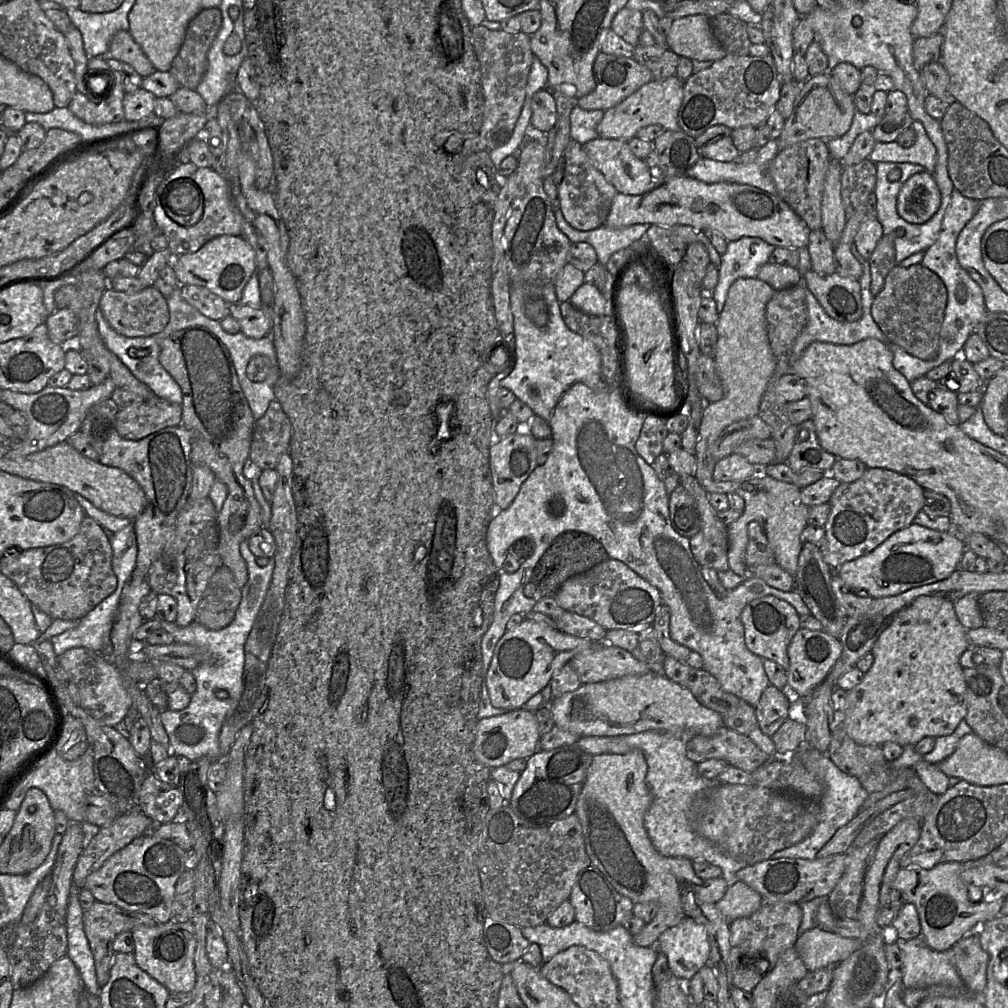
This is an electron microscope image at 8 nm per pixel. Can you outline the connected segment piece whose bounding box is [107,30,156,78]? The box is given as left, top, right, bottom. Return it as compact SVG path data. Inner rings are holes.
M125 30L117 32L112 37L107 57L129 64L143 78L156 71L140 45L134 40L130 32Z

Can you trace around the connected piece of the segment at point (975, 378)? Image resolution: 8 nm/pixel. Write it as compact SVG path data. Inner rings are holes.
M955 357L951 360L951 370L939 385L957 394L968 393L982 389L983 380L975 371L973 364L965 357Z

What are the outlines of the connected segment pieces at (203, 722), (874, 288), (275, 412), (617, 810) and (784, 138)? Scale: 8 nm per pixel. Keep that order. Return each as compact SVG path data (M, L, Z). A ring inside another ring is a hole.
M248 540L240 544L240 553L247 565L248 580L241 588L241 601L233 621L228 626L220 630L211 630L197 622L179 626L175 622L160 619L161 629L170 633L175 643L203 648L212 656L212 661L201 664L191 671L196 680L197 689L191 695L189 705L180 711L166 709L160 712L172 754L187 757L191 761L201 757L206 757L212 762L222 759L219 749L219 732L224 721L237 706L243 692L244 645L266 597L274 569L273 557L266 566L257 565ZM219 690L226 691L228 697L222 700L217 698L216 692Z
M883 236L868 259L871 273L870 291L875 297L883 288L888 273L897 265L891 238Z
M274 399L264 415L255 420L249 459L261 470L276 469L280 456L289 452L291 423Z
M632 750L626 754L594 755L577 800L575 814L581 822L586 852L592 865L606 876L618 893L628 897L634 904L654 902L658 905L654 919L633 937L633 942L638 946L656 948L660 935L686 917L681 903L683 886L690 885L689 888L700 901L717 904L725 895L728 885L723 877L701 879L694 871L694 861L683 857L664 856L655 849L644 825L644 815L652 802L646 783L647 771L646 759L640 750Z
M828 71L810 76L799 87L793 110L785 120L780 137L780 150L809 139L831 140L843 136L850 128L855 113L853 96L847 94L836 78Z

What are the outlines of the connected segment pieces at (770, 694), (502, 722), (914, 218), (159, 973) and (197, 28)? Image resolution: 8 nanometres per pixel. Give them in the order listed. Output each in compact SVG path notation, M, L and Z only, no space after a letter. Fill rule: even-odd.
M771 684L764 690L754 708L760 730L771 738L793 710L793 698L787 690L778 689Z
M517 709L500 715L482 718L476 726L474 753L478 762L494 769L506 766L509 762L524 758L528 759L539 748L539 725L536 714L526 709Z
M914 174L903 183L897 198L898 215L908 223L924 224L938 211L941 194L932 174Z
M171 920L154 927L138 926L132 931L137 965L150 977L168 989L170 993L191 991L196 984L194 953L196 949L195 930L191 921Z
M219 8L204 9L190 21L184 41L169 70L180 87L195 90L201 82L207 70L208 51L221 24Z

